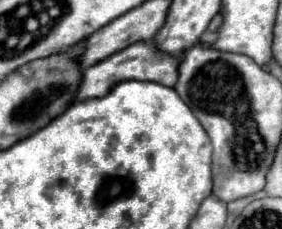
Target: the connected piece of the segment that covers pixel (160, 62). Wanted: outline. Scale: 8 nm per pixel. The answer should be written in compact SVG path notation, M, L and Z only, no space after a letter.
M141 41L141 43L133 43L123 51L113 53L111 57L95 63L93 67L83 71L81 77L81 85L75 93L75 101L87 101L87 99L95 99L95 97L105 97L119 81L127 81L127 79L139 79L139 81L155 81L167 87L173 87L177 81L177 65L179 61L169 57L169 55L161 55L155 45L151 41Z

